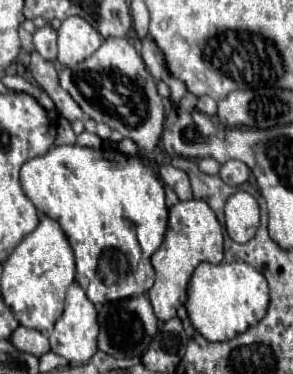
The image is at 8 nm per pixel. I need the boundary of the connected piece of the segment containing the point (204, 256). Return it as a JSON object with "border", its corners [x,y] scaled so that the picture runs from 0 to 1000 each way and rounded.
{"border":[[[696,535],[608,540],[601,551],[580,556],[567,636],[519,684],[532,754],[505,781],[512,807],[526,818],[526,840],[546,861],[594,850],[608,818],[621,818],[635,807],[642,749],[683,701],[724,701],[724,706],[758,701],[765,690],[761,644],[761,610],[737,588],[730,561]]]}

